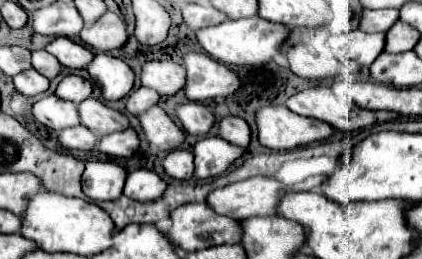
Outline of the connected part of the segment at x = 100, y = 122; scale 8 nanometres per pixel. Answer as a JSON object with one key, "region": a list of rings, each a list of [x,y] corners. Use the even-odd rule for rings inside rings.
{"region":[[[88,98],[86,102],[78,104],[78,112],[82,124],[92,132],[98,132],[98,136],[106,136],[130,128],[130,120],[126,114],[108,108],[98,98]]]}

